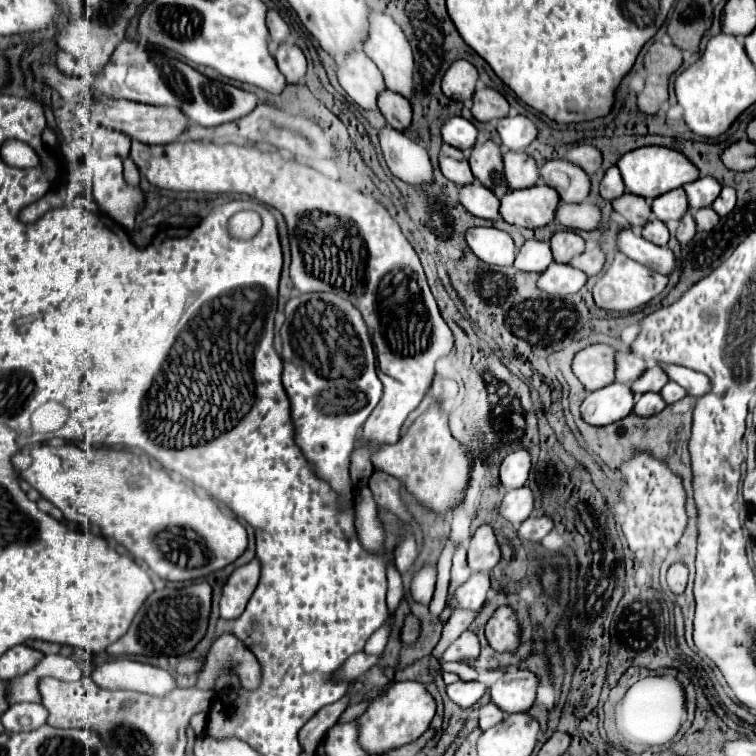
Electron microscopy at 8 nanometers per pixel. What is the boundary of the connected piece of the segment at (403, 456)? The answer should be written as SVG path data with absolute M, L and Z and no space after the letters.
M440 400L432 402L396 444L372 446L370 460L374 470L382 470L386 474L392 474L394 478L404 480L406 488L418 498L418 502L440 514L450 512L452 506L460 502L462 490L468 482L468 458L450 434L448 412L444 410Z

